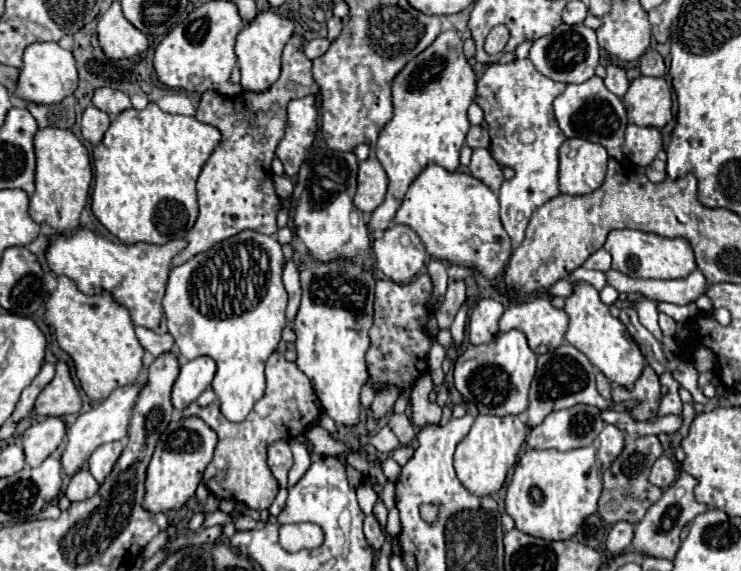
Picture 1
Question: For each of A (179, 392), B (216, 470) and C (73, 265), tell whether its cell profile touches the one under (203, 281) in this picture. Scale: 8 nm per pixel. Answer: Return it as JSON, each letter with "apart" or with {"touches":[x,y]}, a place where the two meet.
{"A":{"touches":[211,358]},"B":{"touches":[257,401]},"C":{"touches":[163,296]}}

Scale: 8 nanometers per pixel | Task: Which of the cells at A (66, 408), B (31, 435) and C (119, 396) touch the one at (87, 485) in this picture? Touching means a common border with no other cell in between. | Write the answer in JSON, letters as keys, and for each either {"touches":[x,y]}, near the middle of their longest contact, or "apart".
{"A":"apart","B":"apart","C":{"touches":[77,471]}}

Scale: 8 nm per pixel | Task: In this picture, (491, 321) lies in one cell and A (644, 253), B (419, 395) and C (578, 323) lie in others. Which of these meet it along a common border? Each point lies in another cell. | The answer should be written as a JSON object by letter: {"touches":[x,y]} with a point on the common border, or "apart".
{"A":"apart","B":"apart","C":"apart"}

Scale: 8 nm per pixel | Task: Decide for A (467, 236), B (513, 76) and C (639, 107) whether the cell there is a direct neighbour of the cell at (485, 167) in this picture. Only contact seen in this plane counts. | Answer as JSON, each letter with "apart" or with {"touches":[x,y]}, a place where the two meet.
{"A":{"touches":[481,181]},"B":{"touches":[495,160]},"C":"apart"}

